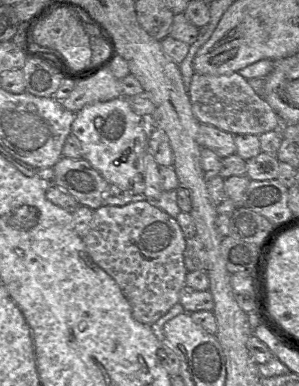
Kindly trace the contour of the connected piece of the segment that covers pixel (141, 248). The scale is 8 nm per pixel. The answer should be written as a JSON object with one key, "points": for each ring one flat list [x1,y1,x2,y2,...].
{"points":[[143,196,124,206,101,206,93,210,88,233,82,238,92,260,119,286,131,306,134,319,145,325,153,325,175,304,186,286,187,270,183,253,186,238,175,218,156,207]]}

